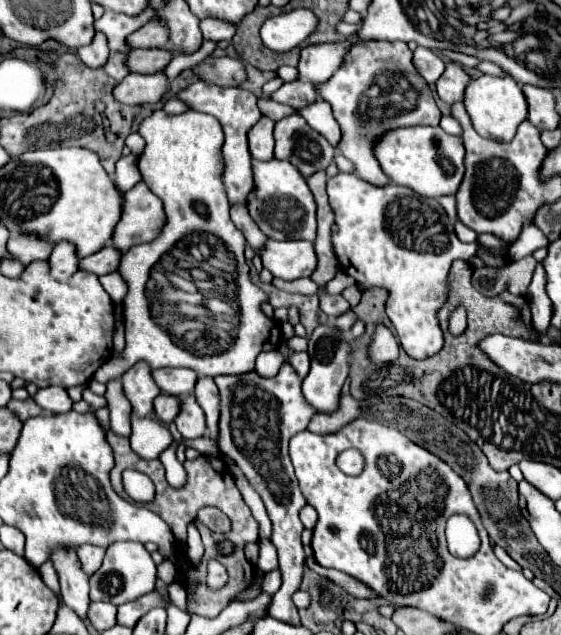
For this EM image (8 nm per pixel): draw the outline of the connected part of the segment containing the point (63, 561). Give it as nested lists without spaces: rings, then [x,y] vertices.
[[[62,547],[50,553],[50,561],[58,573],[60,595],[62,601],[78,613],[80,619],[86,619],[86,611],[90,605],[88,599],[88,577],[82,573],[78,565],[78,555],[74,547]]]

